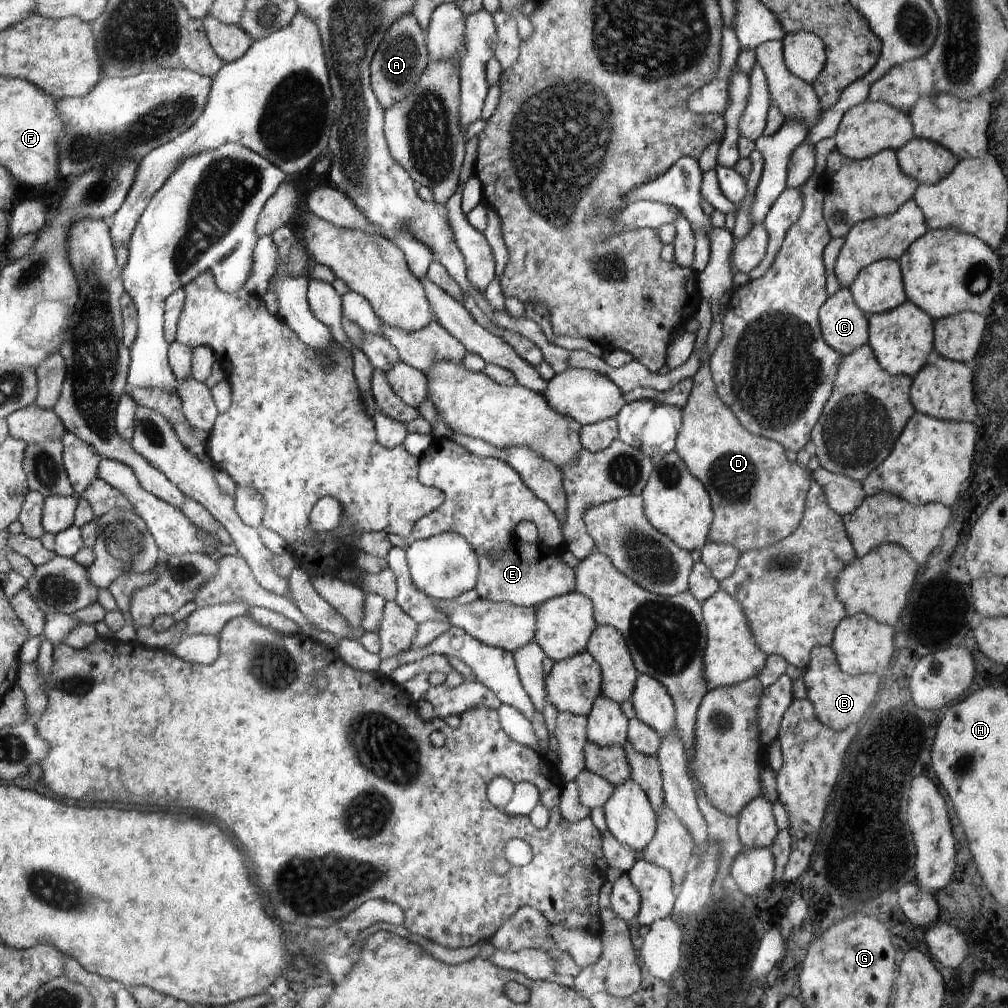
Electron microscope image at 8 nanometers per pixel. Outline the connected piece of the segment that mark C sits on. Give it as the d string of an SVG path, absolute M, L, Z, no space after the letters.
M842 289L826 299L819 310L820 329L823 340L842 356L850 354L855 348L869 344L868 316L858 308L850 289Z

